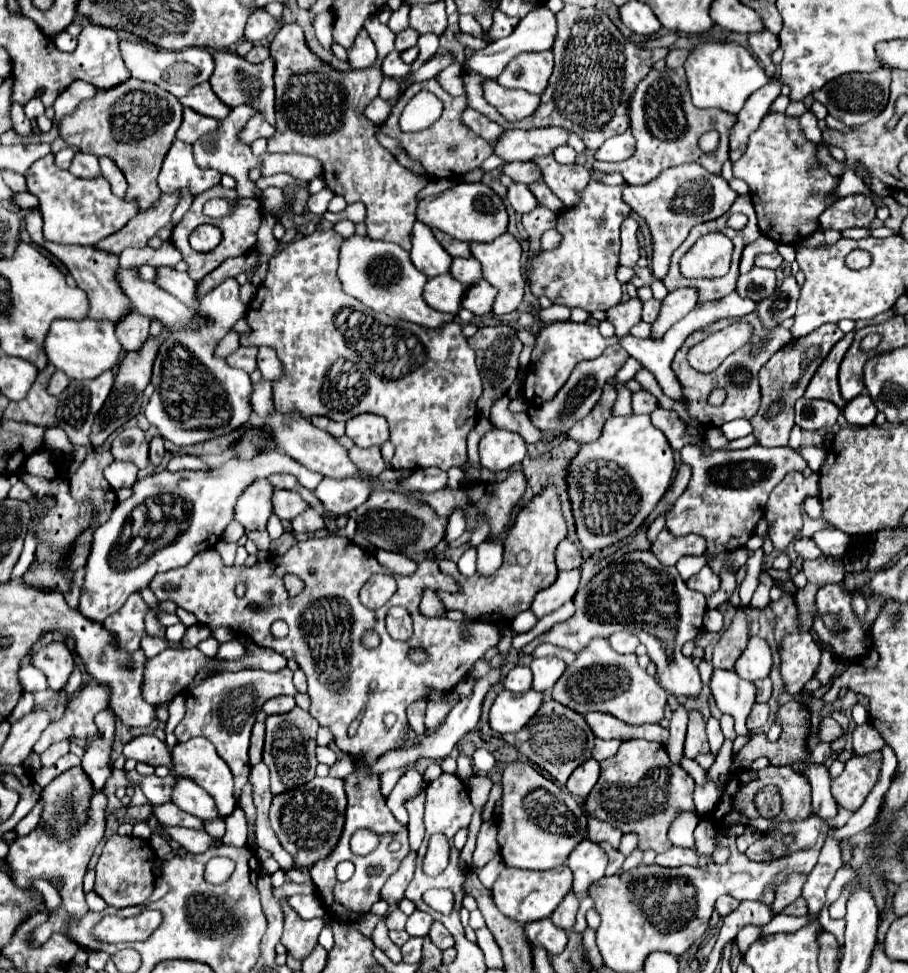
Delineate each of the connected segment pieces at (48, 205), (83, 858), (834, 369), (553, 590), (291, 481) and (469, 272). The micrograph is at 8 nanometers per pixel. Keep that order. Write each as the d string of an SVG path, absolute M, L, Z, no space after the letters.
M53 153L36 160L24 178L28 192L38 198L38 208L44 218L44 238L52 242L94 246L102 238L120 230L138 212L136 202L116 198L102 176L96 180L84 180L76 178L68 170L59 169L54 164Z
M104 792L96 794L92 798L92 804L90 804L90 810L88 810L88 822L78 830L78 834L68 840L68 842L58 842L50 832L46 832L42 826L34 828L28 836L22 836L22 838L16 838L12 844L10 844L10 852L8 852L8 864L10 864L10 872L12 872L12 880L16 882L16 886L20 888L30 888L32 884L32 878L54 878L54 876L62 876L64 878L64 886L60 888L60 896L62 896L62 908L60 910L48 911L49 918L46 924L38 926L32 936L30 936L30 946L32 948L40 948L48 938L50 934L61 933L67 936L67 924L68 919L84 918L86 912L90 910L86 900L84 900L84 892L82 892L82 880L84 880L84 874L86 874L86 866L94 854L94 848L98 846L98 842L102 840L104 836L104 826L106 826L106 820L104 820L104 812L106 812L106 806L108 806L108 798Z
M854 332L846 334L826 356L826 360L820 364L820 368L816 370L816 374L812 376L812 382L808 384L808 390L804 392L806 398L820 398L820 400L828 400L834 402L838 408L844 408L846 402L840 396L840 388L838 388L838 366L846 354L846 350L850 348L854 338Z
M582 568L560 572L558 580L550 588L544 588L534 596L534 602L532 602L530 610L532 610L532 614L536 614L538 620L542 616L558 610L564 602L574 598L574 594L578 590L578 582L580 582L580 570Z
M274 474L274 476L270 476L268 478L270 482L272 482L272 486L274 488L284 488L284 490L292 490L294 486L296 486L296 478L294 476L290 476L290 474Z
M454 258L450 274L470 288L478 280L482 280L482 266L476 258Z

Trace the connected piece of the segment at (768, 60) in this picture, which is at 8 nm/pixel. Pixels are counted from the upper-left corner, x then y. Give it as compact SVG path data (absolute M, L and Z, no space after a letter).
M764 30L760 34L750 34L750 46L752 46L752 52L754 56L762 62L764 66L764 72L774 78L776 76L776 66L772 62L772 52L778 48L778 36L772 34L770 30Z

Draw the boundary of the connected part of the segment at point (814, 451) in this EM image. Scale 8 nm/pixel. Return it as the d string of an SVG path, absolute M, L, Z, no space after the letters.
M802 446L800 448L800 454L808 462L808 467L814 473L819 473L822 464L826 460L827 452L821 447Z

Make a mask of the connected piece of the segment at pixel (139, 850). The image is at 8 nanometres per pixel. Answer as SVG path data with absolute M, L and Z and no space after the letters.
M110 836L100 860L96 864L96 882L94 892L104 898L108 906L126 908L144 904L154 888L154 860L156 854L150 846L150 840L142 840L136 836Z

